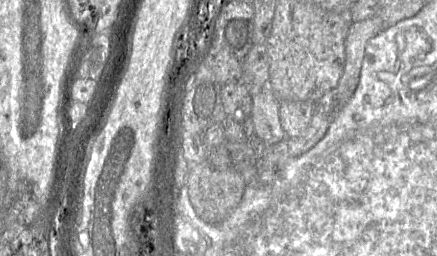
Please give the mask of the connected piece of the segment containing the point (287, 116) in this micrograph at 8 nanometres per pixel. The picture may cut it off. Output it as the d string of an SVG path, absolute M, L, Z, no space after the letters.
M281 101L279 114L286 137L299 137L307 130L311 122L314 102Z

